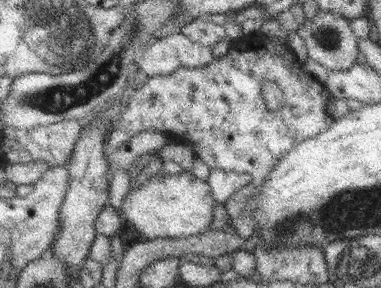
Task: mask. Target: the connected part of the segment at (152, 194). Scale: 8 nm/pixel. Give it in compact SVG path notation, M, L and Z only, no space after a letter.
M184 171L176 175L161 174L149 178L149 181L141 186L132 186L131 192L125 196L122 212L126 214L126 218L131 222L140 235L154 240L154 238L167 238L174 240L175 238L190 237L202 234L210 229L214 222L214 206L216 206L211 186L204 180L198 179L190 171Z

